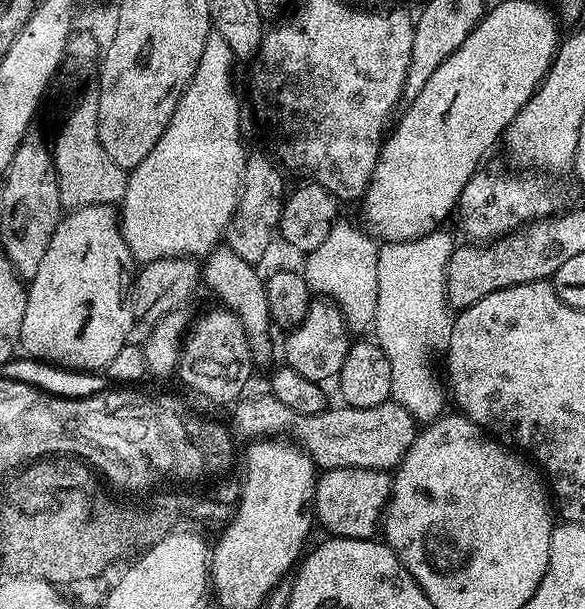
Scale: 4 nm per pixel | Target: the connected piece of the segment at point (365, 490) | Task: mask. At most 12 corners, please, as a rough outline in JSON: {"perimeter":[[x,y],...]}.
{"perimeter":[[337,467],[318,474],[318,524],[331,537],[380,532],[393,477]]}

